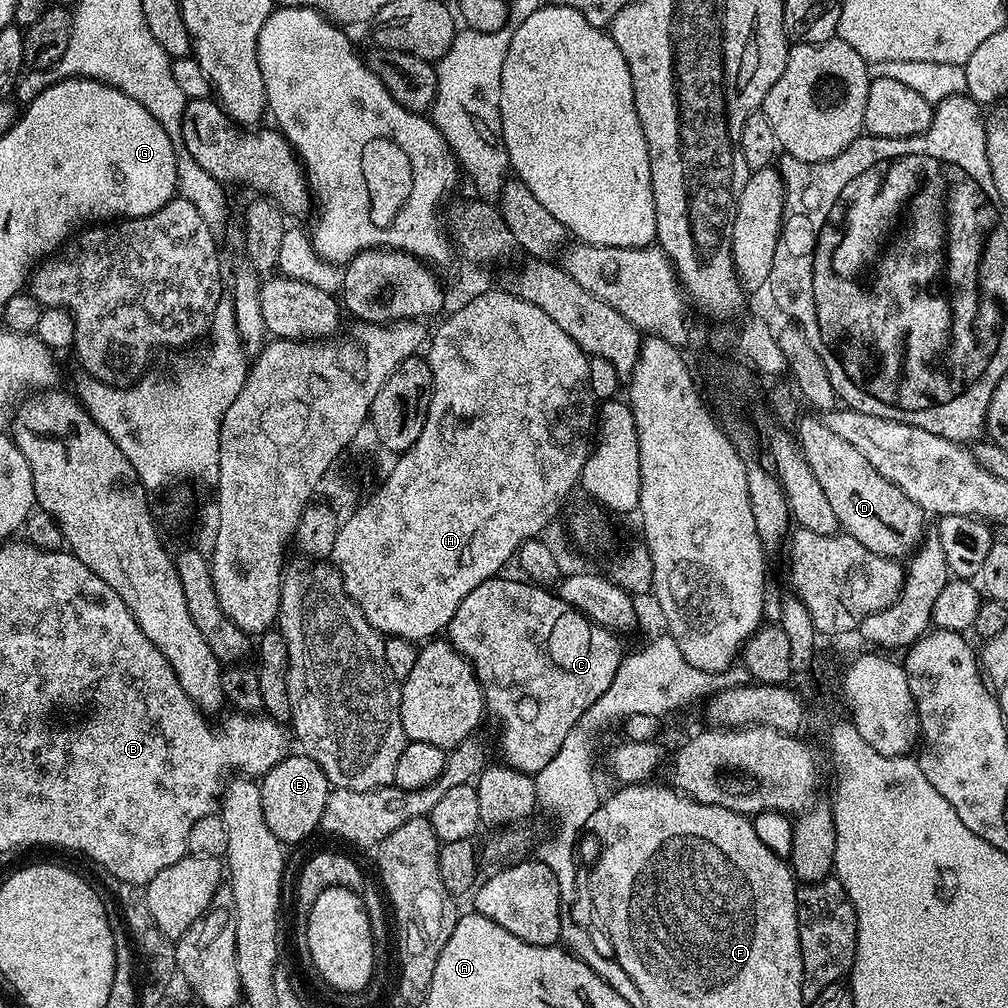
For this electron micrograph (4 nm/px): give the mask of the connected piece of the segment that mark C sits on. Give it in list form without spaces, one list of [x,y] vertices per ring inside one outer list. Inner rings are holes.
[[[493,578],[482,582],[482,586],[474,586],[474,590],[470,590],[466,598],[462,598],[462,606],[454,610],[454,618],[447,626],[446,639],[449,644],[454,645],[461,656],[472,663],[472,669],[476,671],[476,677],[484,691],[484,707],[487,715],[493,716],[500,723],[500,752],[504,755],[501,756],[503,763],[509,764],[511,768],[516,768],[522,773],[535,774],[542,770],[542,766],[546,766],[546,762],[550,762],[550,758],[554,758],[554,754],[558,754],[558,750],[562,750],[562,742],[566,742],[566,734],[574,730],[578,718],[582,718],[582,714],[586,714],[586,710],[590,710],[590,706],[594,706],[594,702],[598,702],[602,694],[606,694],[610,682],[614,682],[614,674],[618,666],[625,658],[626,648],[620,645],[621,637],[611,628],[595,624],[584,613],[568,607],[567,602],[555,591],[535,582],[525,582],[523,579],[520,579],[521,581],[500,579]]]

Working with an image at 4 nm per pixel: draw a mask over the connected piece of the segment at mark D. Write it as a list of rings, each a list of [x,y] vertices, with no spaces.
[[[801,415],[794,436],[810,470],[814,470],[814,478],[818,478],[818,486],[822,486],[822,494],[826,494],[826,502],[830,502],[830,510],[834,510],[837,525],[847,535],[862,542],[862,546],[866,546],[866,550],[874,550],[874,554],[891,558],[911,557],[912,553],[920,547],[926,535],[924,509],[908,498],[894,482],[884,478],[854,446],[828,430],[817,415],[815,417]]]

